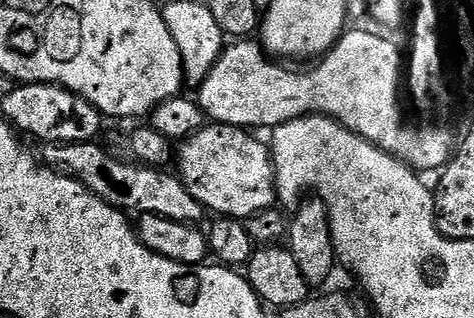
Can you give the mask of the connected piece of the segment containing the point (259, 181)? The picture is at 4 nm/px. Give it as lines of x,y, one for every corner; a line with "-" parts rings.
210,122
176,148
175,167
178,167
179,178
206,212
244,221
278,202
270,148
266,144
264,147
253,135
256,134
244,127

